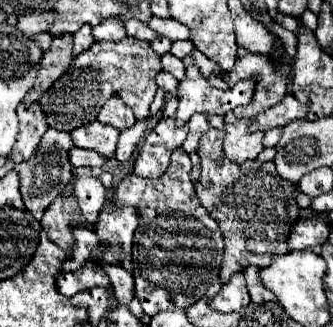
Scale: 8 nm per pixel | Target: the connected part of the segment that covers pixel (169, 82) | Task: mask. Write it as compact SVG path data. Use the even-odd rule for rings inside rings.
M161 71L157 77L155 77L155 81L157 81L157 85L159 87L163 87L167 93L175 93L177 91L177 79L171 75L171 73L167 73L167 71Z

